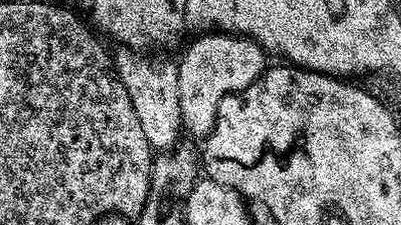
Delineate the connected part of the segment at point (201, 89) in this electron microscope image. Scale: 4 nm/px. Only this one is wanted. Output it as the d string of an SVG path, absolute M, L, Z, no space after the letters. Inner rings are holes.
M208 31L197 41L187 42L188 50L176 65L181 123L185 134L203 139L218 119L218 107L230 93L241 93L264 74L266 54L257 41L231 33Z

